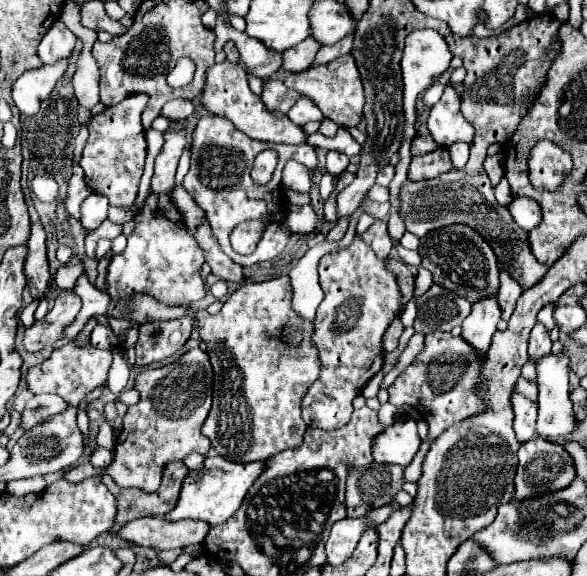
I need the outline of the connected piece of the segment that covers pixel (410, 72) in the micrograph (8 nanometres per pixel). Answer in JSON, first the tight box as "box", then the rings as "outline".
{"box":[388,29,452,241],"outline":[[[422,29],[422,31],[414,31],[406,37],[406,47],[404,47],[404,53],[402,53],[402,79],[404,79],[404,117],[406,117],[406,123],[404,123],[404,143],[402,143],[402,149],[400,149],[400,163],[396,165],[396,175],[392,179],[392,183],[388,185],[390,187],[390,237],[392,241],[400,241],[400,237],[404,235],[404,225],[402,225],[402,219],[398,217],[398,189],[402,187],[402,181],[406,181],[406,171],[408,171],[408,165],[410,165],[410,141],[412,137],[416,135],[414,131],[414,121],[416,121],[416,99],[420,93],[424,93],[448,67],[450,67],[450,59],[452,59],[452,53],[444,41],[444,37],[434,31],[434,29]]]}

